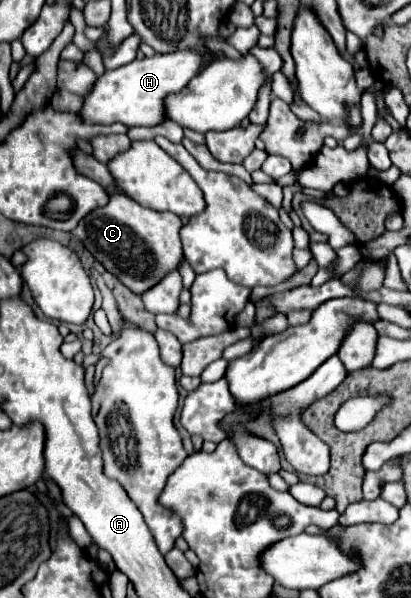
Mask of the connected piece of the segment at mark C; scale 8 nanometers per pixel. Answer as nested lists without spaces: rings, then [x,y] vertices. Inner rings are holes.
[[[116,191],[110,195],[108,205],[88,213],[72,235],[78,237],[84,247],[132,293],[142,295],[158,285],[170,271],[176,271],[184,261],[180,227],[180,217],[172,213],[156,213],[130,199],[126,193]]]

